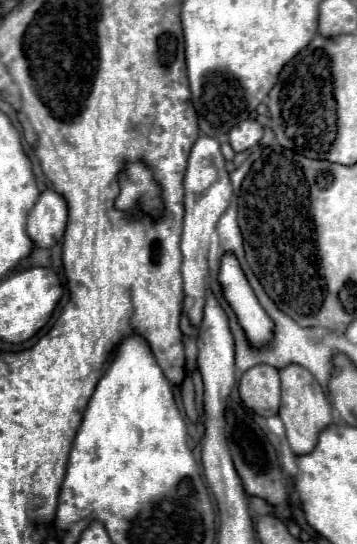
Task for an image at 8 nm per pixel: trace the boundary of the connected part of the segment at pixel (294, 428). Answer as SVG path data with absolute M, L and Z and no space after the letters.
M290 364L280 372L282 382L282 404L280 404L280 418L286 426L286 440L290 436L290 448L298 454L310 454L314 450L314 442L318 442L318 434L332 424L332 410L330 404L316 382L316 378L302 366Z

